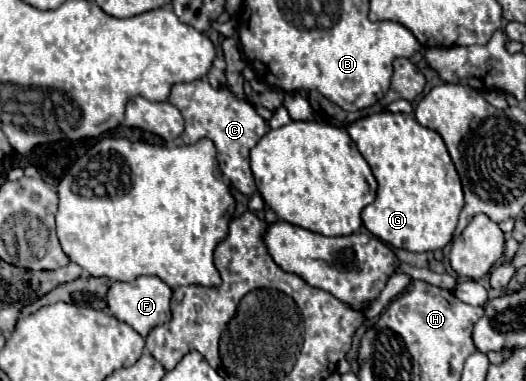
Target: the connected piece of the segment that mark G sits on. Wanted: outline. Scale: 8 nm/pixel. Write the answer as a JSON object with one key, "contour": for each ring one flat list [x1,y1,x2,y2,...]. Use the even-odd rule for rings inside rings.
{"contour":[[392,111,354,121,348,135,378,181,376,199,362,211,364,227,396,249,436,251,446,247,464,207,464,195,442,137,416,123,412,115]]}

